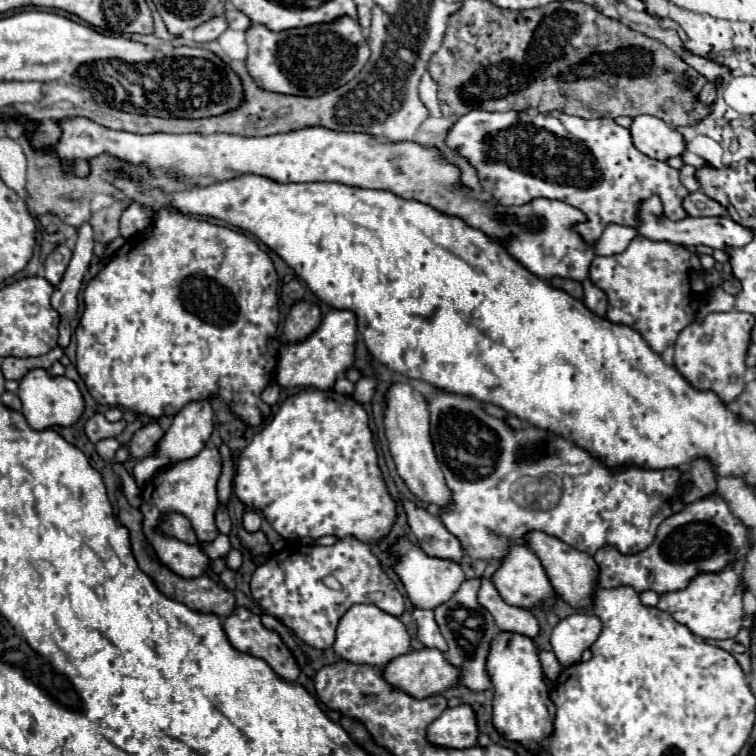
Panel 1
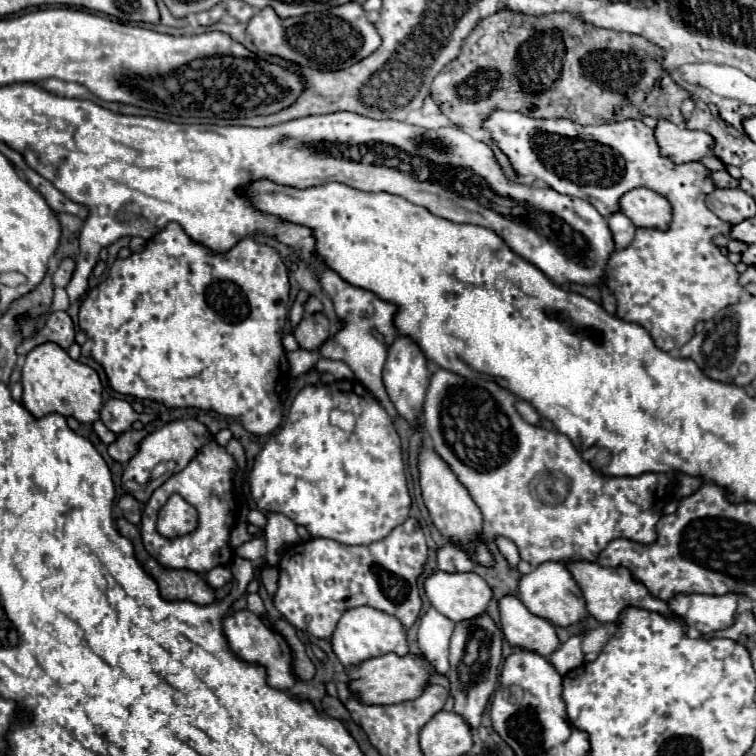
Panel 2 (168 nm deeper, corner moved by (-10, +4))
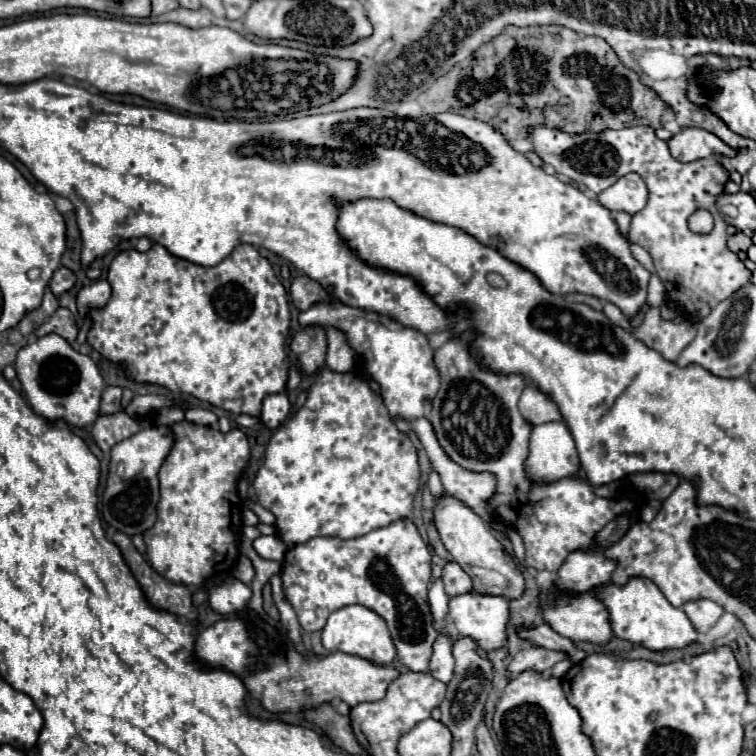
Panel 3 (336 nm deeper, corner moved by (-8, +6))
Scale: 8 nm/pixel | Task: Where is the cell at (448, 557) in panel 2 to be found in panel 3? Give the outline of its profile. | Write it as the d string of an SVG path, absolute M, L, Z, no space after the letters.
M446 562L442 580L444 580L444 586L446 586L446 594L450 598L472 592L472 578L456 562Z

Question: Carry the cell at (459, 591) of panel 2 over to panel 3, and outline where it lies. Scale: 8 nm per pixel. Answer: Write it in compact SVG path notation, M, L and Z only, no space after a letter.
M470 592L468 596L450 598L450 620L454 622L456 630L460 632L460 636L472 638L484 652L500 650L508 644L506 634L508 618L510 618L508 602L502 596L480 596L476 592Z

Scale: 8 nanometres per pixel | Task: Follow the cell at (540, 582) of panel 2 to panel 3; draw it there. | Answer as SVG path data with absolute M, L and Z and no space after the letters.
M552 590L540 594L540 614L544 622L548 622L560 636L570 638L572 642L590 642L590 644L608 644L614 638L610 626L610 614L606 606L596 596L580 596L580 600L556 600L556 604L548 604L548 596Z

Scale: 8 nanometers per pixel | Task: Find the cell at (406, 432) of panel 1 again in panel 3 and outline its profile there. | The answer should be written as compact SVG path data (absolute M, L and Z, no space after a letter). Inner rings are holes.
M442 496L442 498L436 500L434 524L440 532L440 538L446 546L446 550L450 552L452 560L456 564L460 564L462 570L472 578L474 590L478 594L496 594L496 596L504 596L504 598L520 598L524 594L524 576L518 570L516 562L502 548L502 544L490 534L484 520L480 520L480 516L476 516L470 508L464 508L464 504L460 504L458 500L452 500L452 496ZM478 570L490 570L490 572L500 574L508 582L508 586L494 586L494 584L488 586L488 584L484 584L482 578L478 576Z

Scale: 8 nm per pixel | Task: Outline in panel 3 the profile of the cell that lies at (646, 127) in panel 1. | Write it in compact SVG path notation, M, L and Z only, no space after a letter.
M684 128L672 140L668 140L668 146L670 146L670 154L680 162L692 162L714 154L724 154L724 156L738 154L738 150L730 148L718 136L702 128Z

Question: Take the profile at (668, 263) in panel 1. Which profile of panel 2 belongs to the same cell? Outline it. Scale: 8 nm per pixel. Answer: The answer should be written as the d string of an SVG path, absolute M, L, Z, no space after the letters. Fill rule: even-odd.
M506 110L490 112L484 118L482 128L490 134L492 142L508 156L518 176L534 176L536 180L544 182L546 186L554 188L560 194L590 200L604 218L620 212L620 198L633 188L650 188L670 198L674 206L672 230L660 232L660 230L638 228L632 244L626 250L614 252L606 266L606 284L610 286L610 290L614 292L618 300L616 316L626 322L638 322L640 326L644 326L660 350L676 352L694 336L696 322L710 320L722 308L740 300L744 292L744 288L738 284L740 274L736 272L734 264L726 256L722 256L720 248L712 244L712 236L726 234L730 230L730 224L714 216L704 204L704 198L714 190L714 184L708 178L710 170L704 168L700 162L674 164L668 158L660 156L652 128L644 126L640 120L620 120L620 122L600 124L600 126L582 126L570 118L544 120L544 118L530 118L530 116L524 116L518 112L506 112ZM652 254L658 256L658 262L654 262L654 266L652 262L648 262L648 256Z

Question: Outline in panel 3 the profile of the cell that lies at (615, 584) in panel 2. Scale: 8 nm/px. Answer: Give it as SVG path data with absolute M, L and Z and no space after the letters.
M632 578L622 588L608 584L608 588L600 588L598 598L610 612L610 624L614 634L618 638L630 640L632 644L646 646L652 652L666 652L666 650L686 648L698 640L698 632L694 630L684 610L674 608L652 580Z

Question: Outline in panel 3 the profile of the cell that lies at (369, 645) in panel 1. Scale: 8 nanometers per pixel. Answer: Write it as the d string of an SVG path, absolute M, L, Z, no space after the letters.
M358 604L344 606L330 614L330 618L322 630L322 644L328 652L340 650L340 652L370 660L376 666L390 666L396 658L396 648L392 644L392 638L390 638L390 632L388 632L384 620L376 612L372 612L364 606L358 606Z

